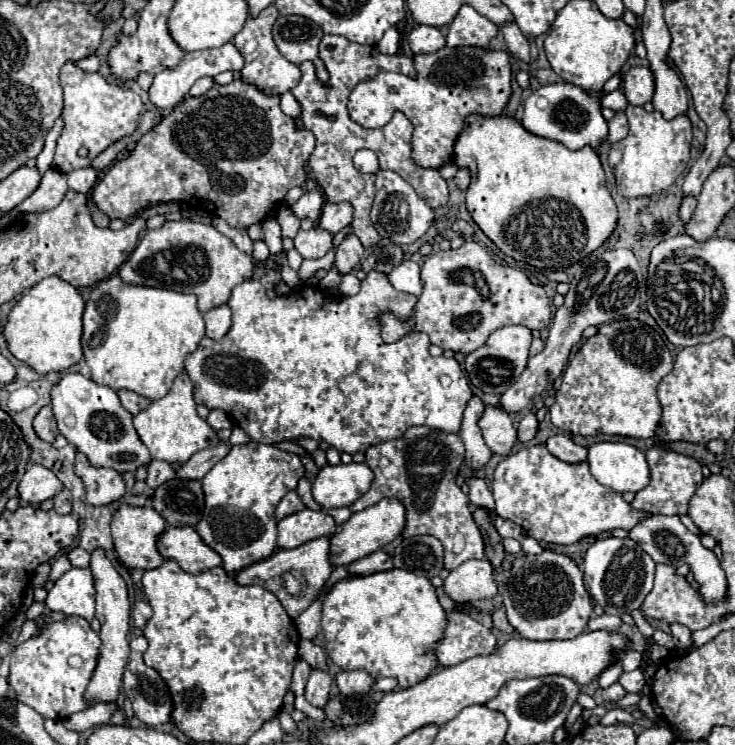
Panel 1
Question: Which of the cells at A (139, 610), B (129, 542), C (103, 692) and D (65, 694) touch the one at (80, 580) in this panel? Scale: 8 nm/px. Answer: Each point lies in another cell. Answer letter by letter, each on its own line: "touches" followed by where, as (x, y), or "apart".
A: apart
B: apart
C: touches (94, 590)
D: touches (79, 616)

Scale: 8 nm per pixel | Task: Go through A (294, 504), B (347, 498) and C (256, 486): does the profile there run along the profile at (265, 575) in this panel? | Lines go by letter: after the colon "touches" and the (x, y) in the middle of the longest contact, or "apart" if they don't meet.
A: apart
B: apart
C: touches (254, 562)

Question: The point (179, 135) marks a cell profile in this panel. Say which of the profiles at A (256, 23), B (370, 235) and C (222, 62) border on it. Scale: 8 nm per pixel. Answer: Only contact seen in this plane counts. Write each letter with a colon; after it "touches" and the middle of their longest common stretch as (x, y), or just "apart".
A: touches (258, 88)
B: touches (315, 141)
C: touches (177, 104)

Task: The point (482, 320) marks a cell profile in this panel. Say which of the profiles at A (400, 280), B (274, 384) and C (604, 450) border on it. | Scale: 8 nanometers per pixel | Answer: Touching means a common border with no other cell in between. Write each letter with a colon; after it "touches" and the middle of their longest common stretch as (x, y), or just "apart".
A: touches (420, 279)
B: touches (401, 317)
C: apart

